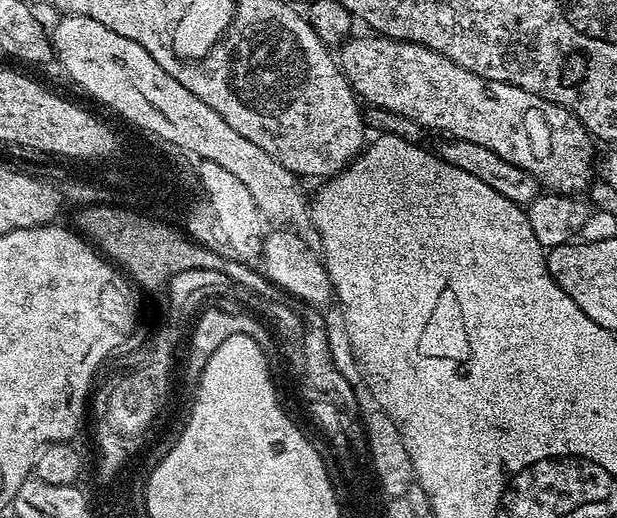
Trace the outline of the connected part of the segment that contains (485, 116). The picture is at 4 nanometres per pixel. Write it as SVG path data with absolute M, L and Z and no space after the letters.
M364 33L359 37L352 36L347 39L345 43L340 46L337 55L338 64L345 75L345 79L348 80L350 87L355 95L369 102L370 106L385 108L388 111L399 113L401 116L407 117L413 123L417 124L420 128L435 129L437 131L443 131L446 136L455 139L461 139L465 141L472 141L477 145L486 146L491 152L496 153L503 160L508 161L511 165L516 165L519 169L523 169L525 172L531 173L533 177L537 179L537 182L543 186L546 190L553 192L554 194L565 194L568 196L580 194L591 181L591 173L589 170L594 170L595 159L593 163L593 146L595 146L592 135L584 125L575 117L566 107L555 105L554 102L547 101L543 97L538 97L533 93L528 93L525 89L519 89L518 86L507 85L506 82L491 81L479 77L478 74L473 74L467 69L463 69L462 66L457 66L455 62L450 58L443 57L441 53L437 53L433 49L429 49L426 46L419 45L415 42L403 42L398 39L387 38L385 35L379 35L376 33Z

